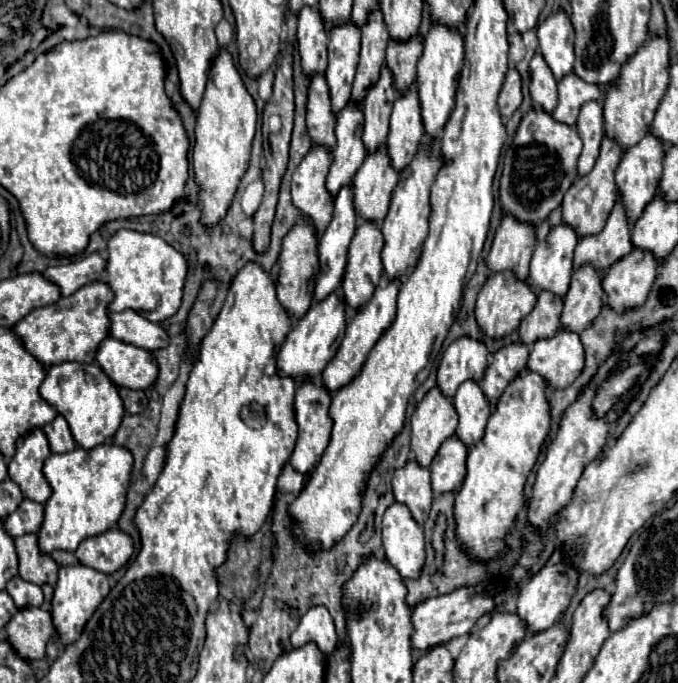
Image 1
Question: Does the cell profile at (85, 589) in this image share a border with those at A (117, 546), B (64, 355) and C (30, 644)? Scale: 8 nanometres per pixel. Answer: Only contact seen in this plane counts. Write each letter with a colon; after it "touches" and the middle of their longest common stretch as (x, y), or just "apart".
A: touches (95, 569)
B: apart
C: touches (51, 619)

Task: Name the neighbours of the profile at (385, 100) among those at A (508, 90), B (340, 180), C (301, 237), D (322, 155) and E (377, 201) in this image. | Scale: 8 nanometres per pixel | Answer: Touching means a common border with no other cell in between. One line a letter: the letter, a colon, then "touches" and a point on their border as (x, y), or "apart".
A: apart
B: touches (361, 130)
C: apart
D: apart
E: touches (376, 149)

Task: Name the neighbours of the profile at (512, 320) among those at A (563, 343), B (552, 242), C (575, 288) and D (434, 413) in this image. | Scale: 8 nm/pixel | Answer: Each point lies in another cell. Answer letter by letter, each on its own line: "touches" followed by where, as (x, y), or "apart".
A: apart
B: touches (531, 286)
C: apart
D: apart

